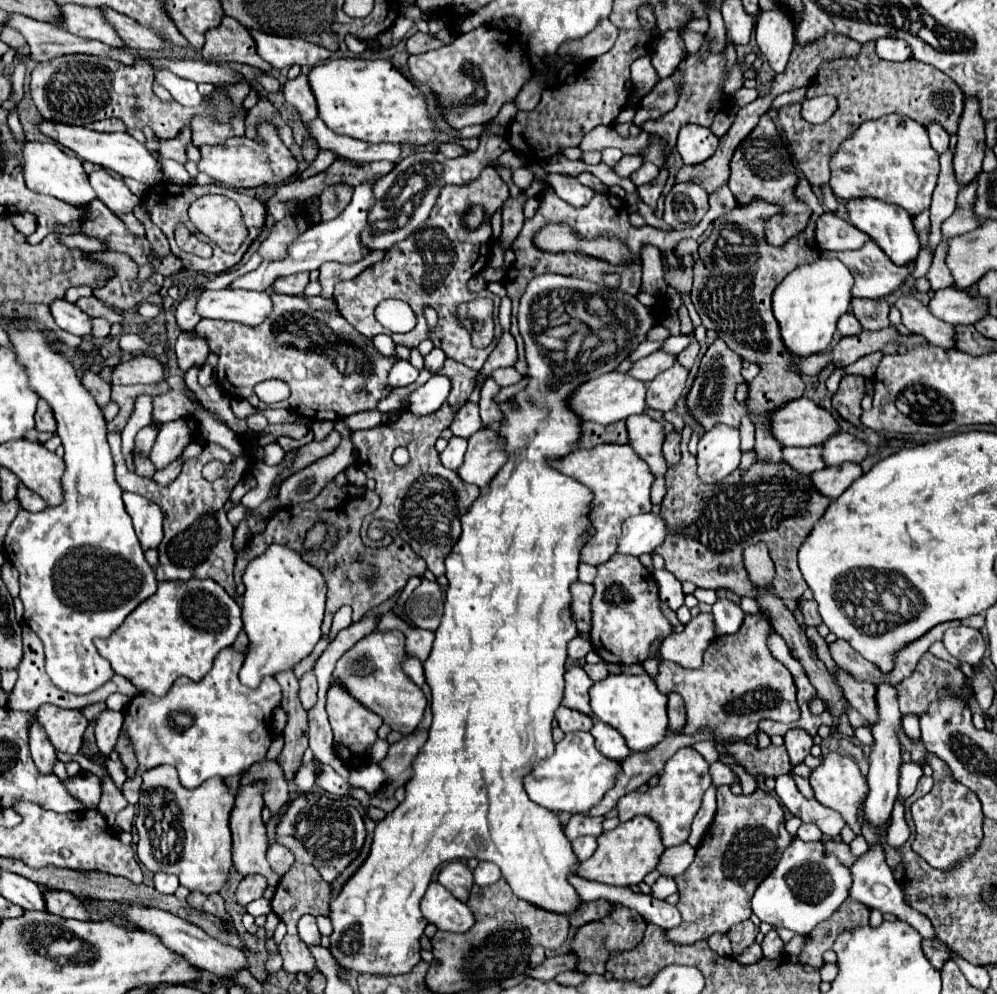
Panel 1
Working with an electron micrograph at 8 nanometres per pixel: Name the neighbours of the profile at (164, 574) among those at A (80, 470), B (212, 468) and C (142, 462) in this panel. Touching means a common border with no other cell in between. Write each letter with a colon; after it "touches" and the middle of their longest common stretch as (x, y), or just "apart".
A: touches (113, 463)
B: touches (215, 479)
C: touches (141, 475)

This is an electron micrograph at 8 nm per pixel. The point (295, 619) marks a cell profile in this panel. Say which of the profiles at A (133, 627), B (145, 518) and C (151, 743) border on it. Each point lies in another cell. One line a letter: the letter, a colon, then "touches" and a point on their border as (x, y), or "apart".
A: touches (241, 616)
B: apart
C: touches (242, 682)

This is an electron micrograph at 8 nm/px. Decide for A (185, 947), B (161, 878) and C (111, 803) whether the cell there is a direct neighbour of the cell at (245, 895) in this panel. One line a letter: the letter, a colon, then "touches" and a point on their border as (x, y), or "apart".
A: apart
B: apart
C: apart

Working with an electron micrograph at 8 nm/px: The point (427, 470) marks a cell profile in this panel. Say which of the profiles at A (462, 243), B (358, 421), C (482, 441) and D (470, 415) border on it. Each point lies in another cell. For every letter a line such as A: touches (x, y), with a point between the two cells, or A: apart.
A: touches (462, 363)
B: touches (370, 428)
C: touches (466, 482)
D: touches (456, 413)

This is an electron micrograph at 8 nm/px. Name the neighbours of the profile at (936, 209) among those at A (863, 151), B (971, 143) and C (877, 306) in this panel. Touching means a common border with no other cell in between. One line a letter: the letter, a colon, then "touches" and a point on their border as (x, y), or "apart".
A: touches (936, 182)
B: touches (954, 171)
C: apart

